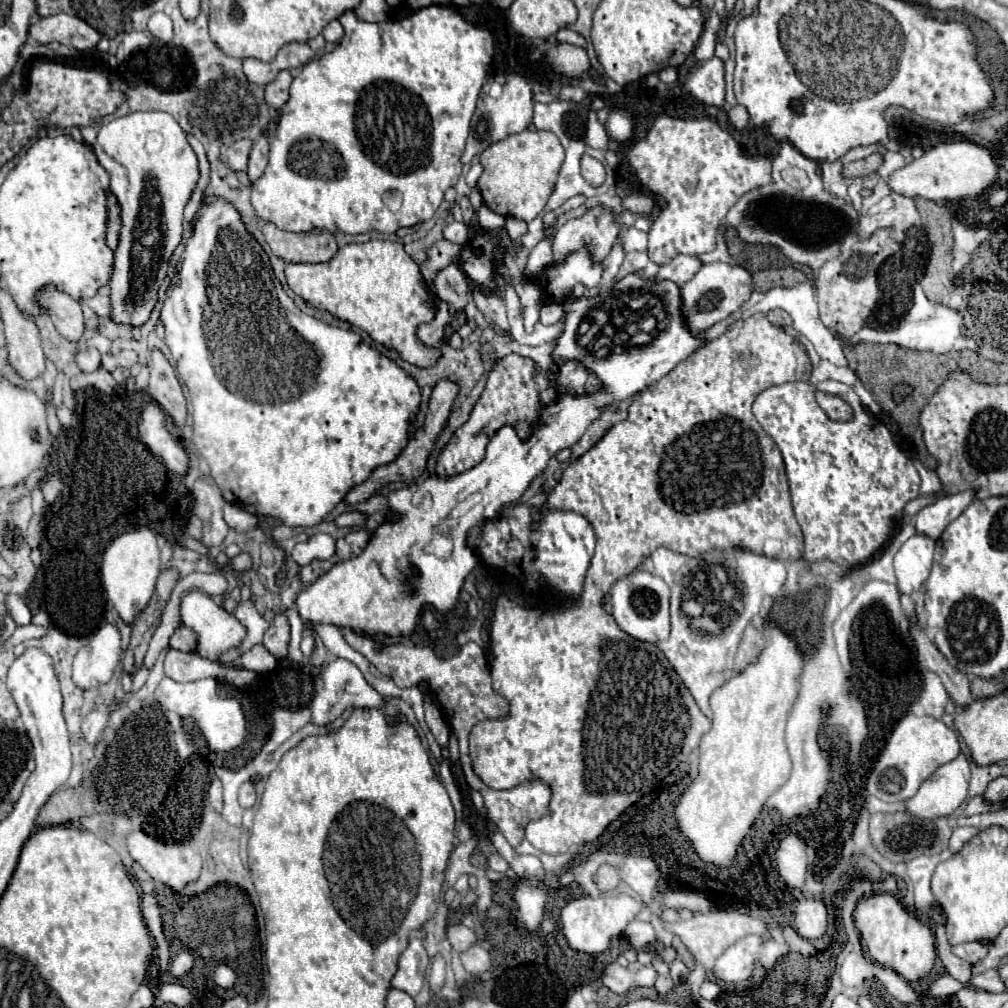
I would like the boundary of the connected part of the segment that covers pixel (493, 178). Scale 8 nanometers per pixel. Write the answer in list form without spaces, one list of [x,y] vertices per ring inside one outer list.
[[[524,130],[512,134],[500,142],[494,142],[480,154],[484,172],[478,180],[484,204],[502,216],[514,216],[524,222],[534,220],[546,206],[548,196],[554,190],[558,170],[564,162],[564,150],[560,140],[548,130]]]

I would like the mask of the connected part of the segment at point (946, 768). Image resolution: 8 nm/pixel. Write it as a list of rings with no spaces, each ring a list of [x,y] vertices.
[[[958,756],[954,762],[940,766],[916,792],[914,798],[908,798],[904,804],[906,814],[916,818],[932,820],[950,816],[968,794],[970,782],[970,764],[966,756]]]

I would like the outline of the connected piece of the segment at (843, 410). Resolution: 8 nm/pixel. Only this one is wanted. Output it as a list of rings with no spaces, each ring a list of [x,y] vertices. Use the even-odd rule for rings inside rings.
[[[818,392],[818,394],[816,394],[816,400],[818,400],[818,404],[826,410],[828,418],[832,418],[832,420],[842,420],[842,422],[852,420],[852,408],[850,408],[848,402],[844,402],[842,398],[830,396],[830,394],[824,394],[824,392]]]

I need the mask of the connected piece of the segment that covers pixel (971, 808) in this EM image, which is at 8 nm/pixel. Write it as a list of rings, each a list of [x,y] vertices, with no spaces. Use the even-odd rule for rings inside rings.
[[[976,796],[972,798],[968,804],[966,804],[966,810],[964,810],[964,816],[974,816],[974,814],[982,814],[982,812],[992,812],[992,810],[1002,810],[1004,804],[998,802],[998,804],[986,804],[982,796]]]

